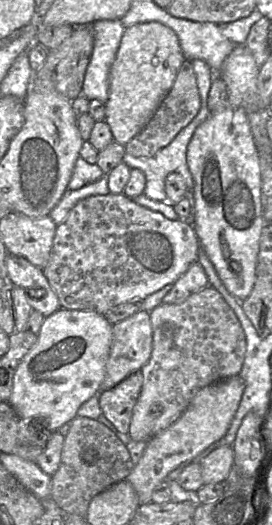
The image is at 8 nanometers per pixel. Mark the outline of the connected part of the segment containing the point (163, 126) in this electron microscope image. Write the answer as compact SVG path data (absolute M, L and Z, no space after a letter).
M186 59L183 62L171 90L153 117L143 130L124 146L126 153L137 158L155 156L159 150L169 145L177 134L196 117L201 108L201 99L191 61Z

